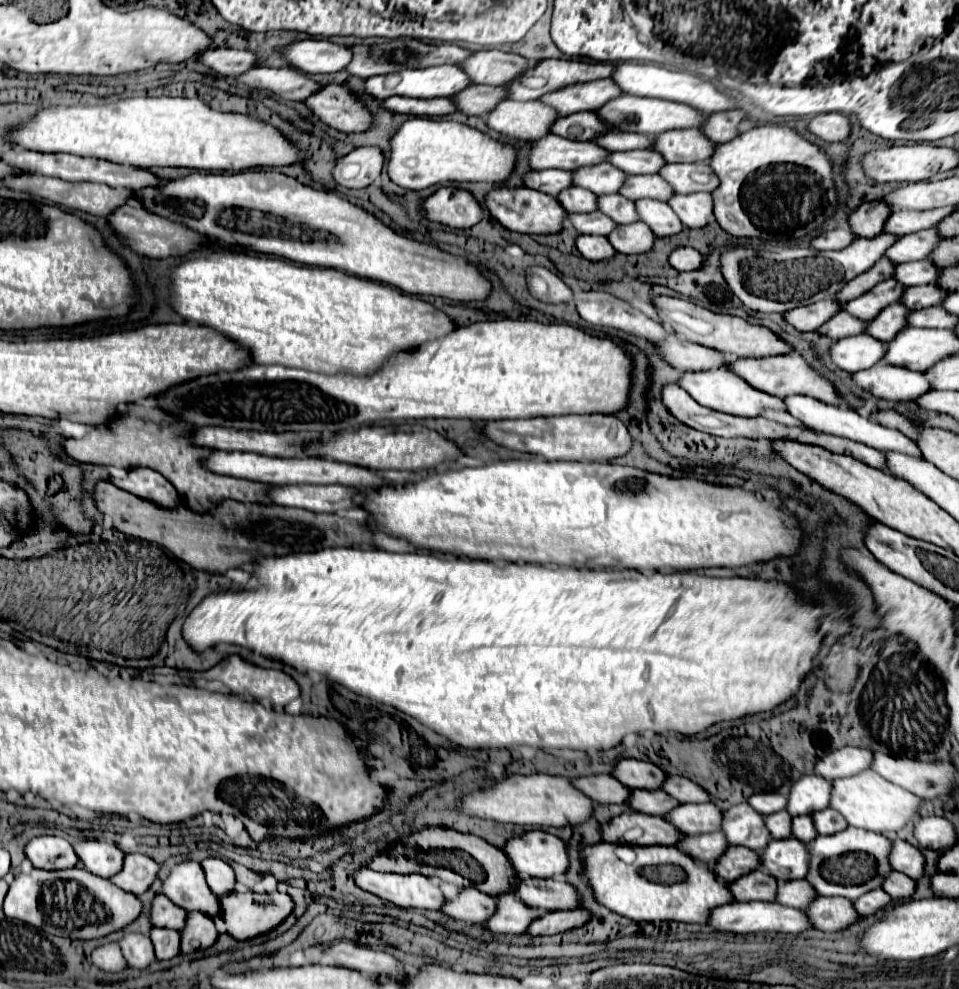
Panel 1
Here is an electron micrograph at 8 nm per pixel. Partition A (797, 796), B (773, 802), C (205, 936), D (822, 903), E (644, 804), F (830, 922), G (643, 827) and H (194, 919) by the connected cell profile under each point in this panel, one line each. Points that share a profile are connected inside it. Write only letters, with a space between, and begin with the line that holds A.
A
B
C H
D F
E
G

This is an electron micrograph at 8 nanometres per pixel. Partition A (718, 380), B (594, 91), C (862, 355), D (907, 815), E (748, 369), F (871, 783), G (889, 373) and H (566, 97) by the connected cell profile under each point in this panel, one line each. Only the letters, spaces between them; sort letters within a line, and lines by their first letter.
A
B H
C
D F
E
G

